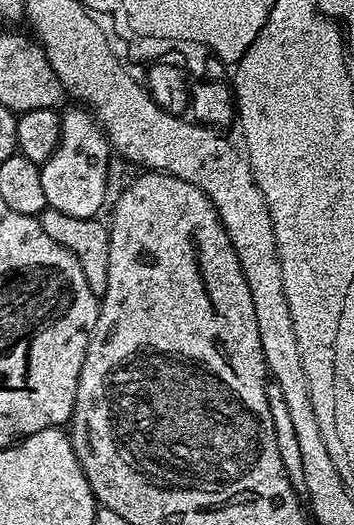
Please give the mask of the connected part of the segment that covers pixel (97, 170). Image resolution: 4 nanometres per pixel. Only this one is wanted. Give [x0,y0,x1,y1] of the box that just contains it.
[40,105,111,219]

